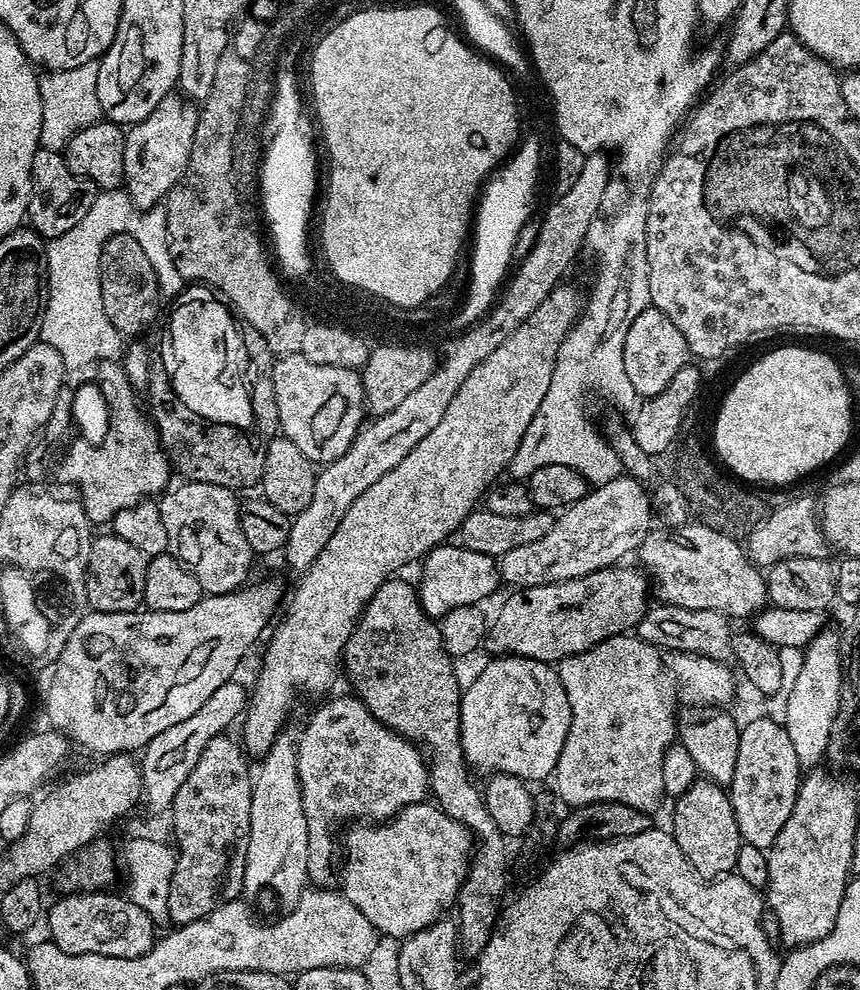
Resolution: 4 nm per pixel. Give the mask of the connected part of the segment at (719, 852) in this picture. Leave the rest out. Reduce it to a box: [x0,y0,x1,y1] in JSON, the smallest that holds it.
[670,778,743,881]

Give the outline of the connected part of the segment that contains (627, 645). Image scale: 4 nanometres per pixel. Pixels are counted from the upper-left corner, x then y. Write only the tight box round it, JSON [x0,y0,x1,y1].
[554,634,678,814]

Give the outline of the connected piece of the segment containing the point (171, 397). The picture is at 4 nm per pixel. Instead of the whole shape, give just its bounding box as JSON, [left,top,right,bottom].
[146,358,264,490]

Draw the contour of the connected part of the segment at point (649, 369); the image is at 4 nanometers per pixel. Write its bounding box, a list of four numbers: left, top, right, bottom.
[622,307,690,398]

